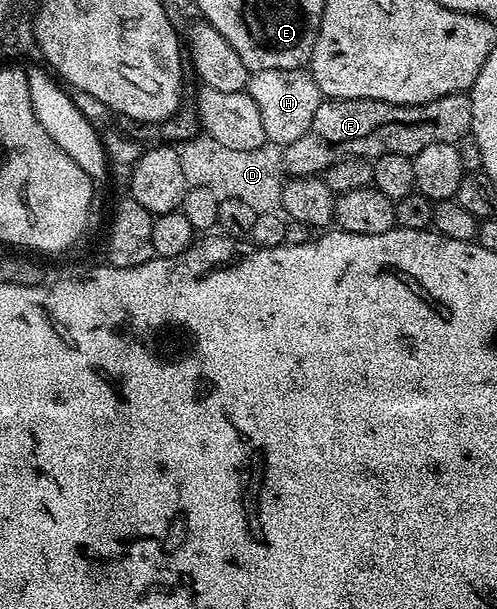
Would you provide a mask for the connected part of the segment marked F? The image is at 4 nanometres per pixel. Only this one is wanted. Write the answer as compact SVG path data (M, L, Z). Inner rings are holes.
M456 92L426 104L388 104L382 100L322 99L307 134L284 145L286 170L290 177L324 174L335 162L348 156L417 156L419 150L435 142L456 144L470 135L471 101L464 92Z

